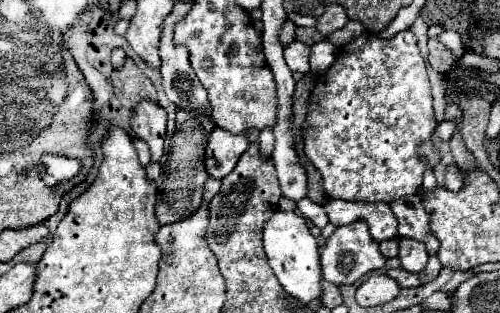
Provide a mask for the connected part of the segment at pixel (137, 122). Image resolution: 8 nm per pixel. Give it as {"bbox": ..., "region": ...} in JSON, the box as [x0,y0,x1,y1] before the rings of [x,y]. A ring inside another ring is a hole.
{"bbox":[131,99,165,161],"region":[[[141,99],[131,113],[131,129],[137,137],[147,141],[151,149],[151,161],[159,161],[163,155],[165,121],[165,109],[151,99]]]}

